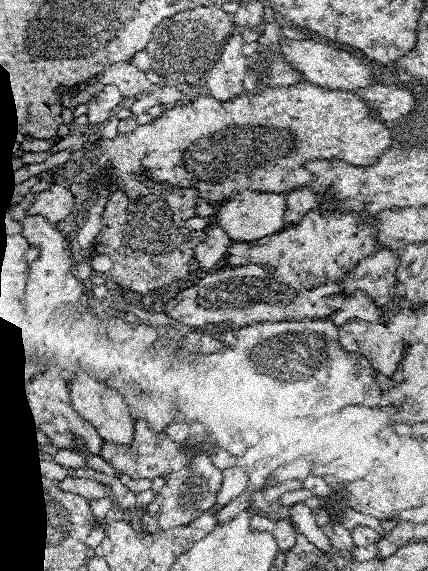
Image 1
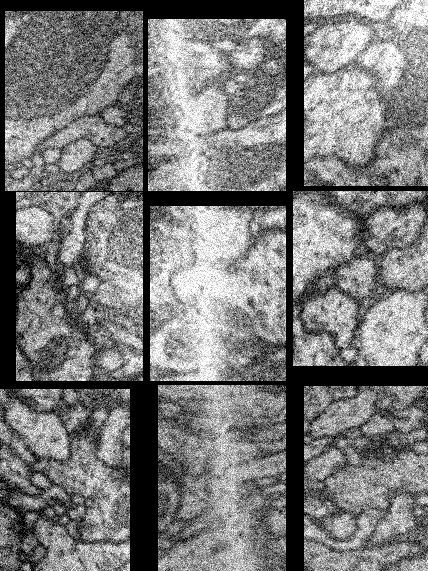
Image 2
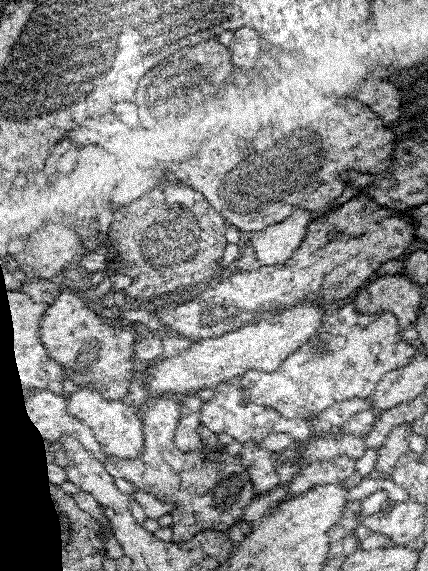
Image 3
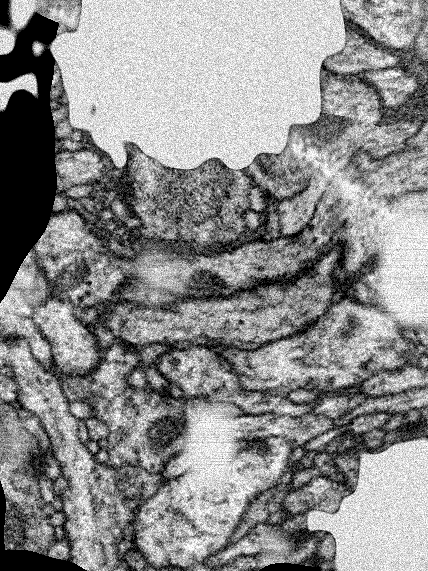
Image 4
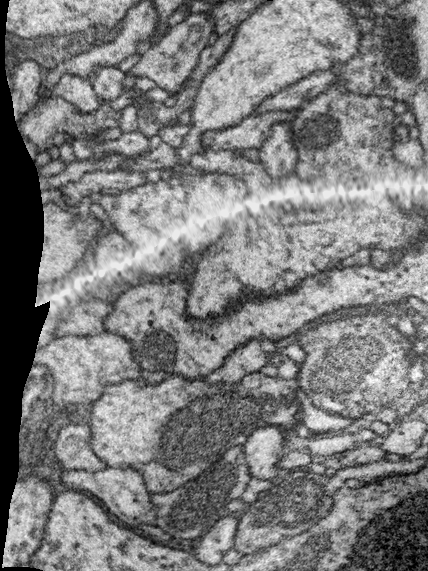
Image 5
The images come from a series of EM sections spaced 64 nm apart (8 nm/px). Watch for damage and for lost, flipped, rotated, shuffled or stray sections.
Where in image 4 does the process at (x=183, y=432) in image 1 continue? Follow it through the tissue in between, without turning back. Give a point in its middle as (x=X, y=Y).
(x=137, y=379)

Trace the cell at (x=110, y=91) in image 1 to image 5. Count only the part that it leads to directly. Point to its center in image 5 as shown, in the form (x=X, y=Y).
(x=403, y=440)

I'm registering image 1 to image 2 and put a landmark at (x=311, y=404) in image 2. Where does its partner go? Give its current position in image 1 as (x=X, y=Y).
(x=322, y=396)

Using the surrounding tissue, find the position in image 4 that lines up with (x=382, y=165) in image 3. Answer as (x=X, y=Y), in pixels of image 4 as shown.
(x=383, y=152)

